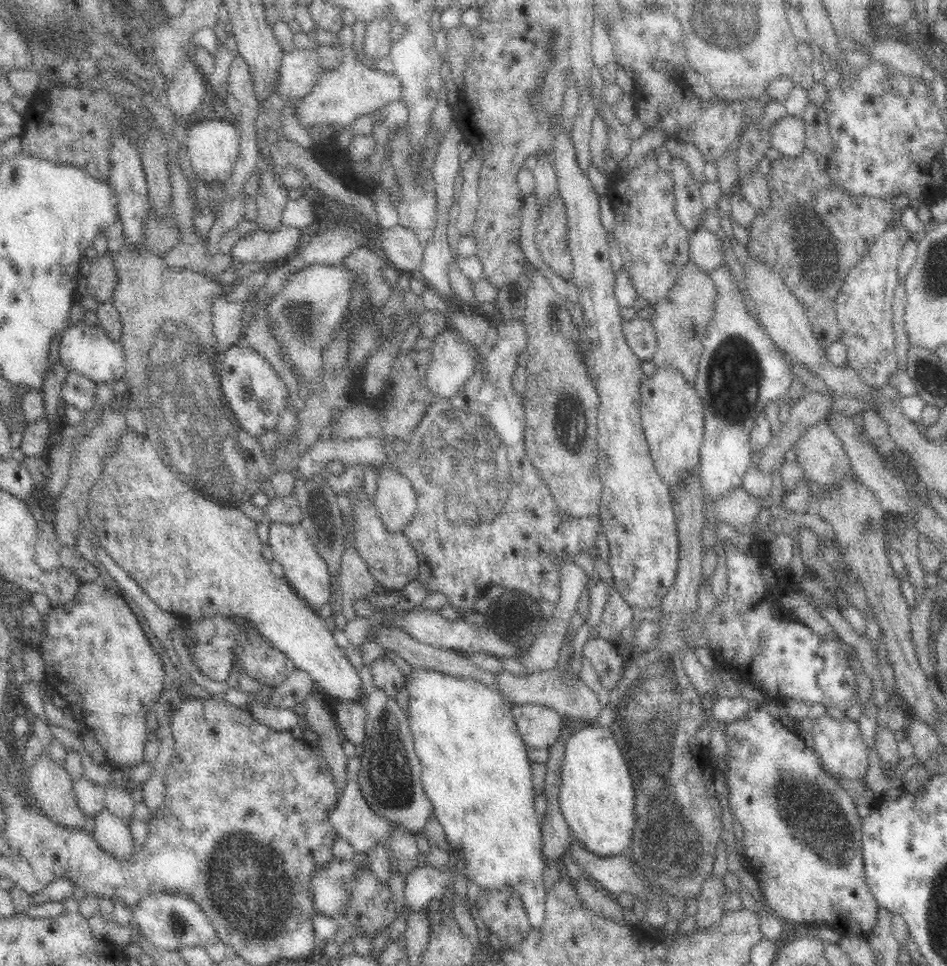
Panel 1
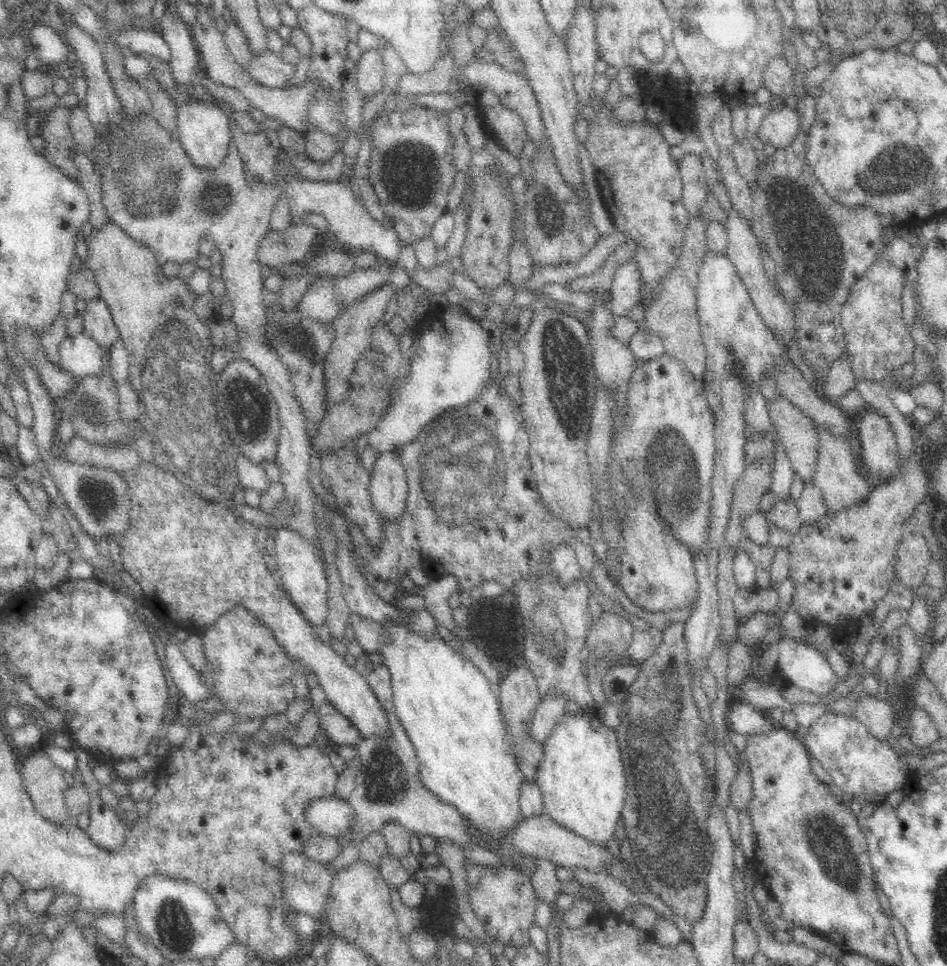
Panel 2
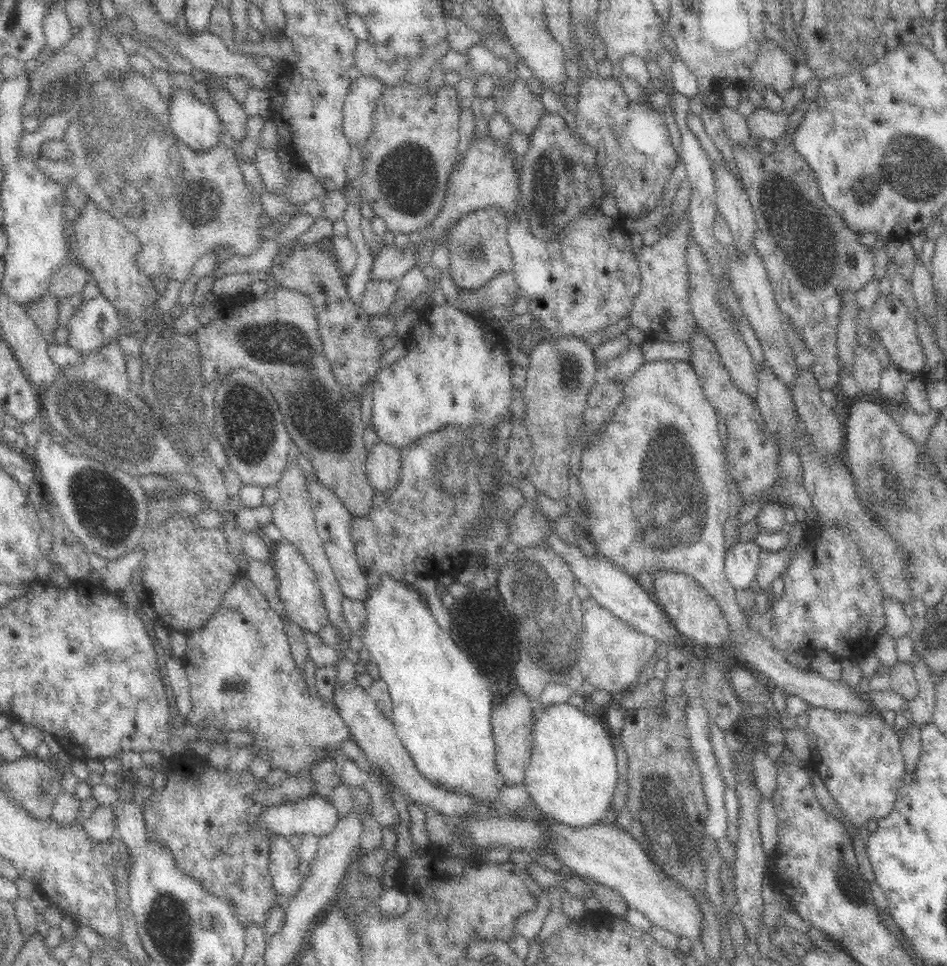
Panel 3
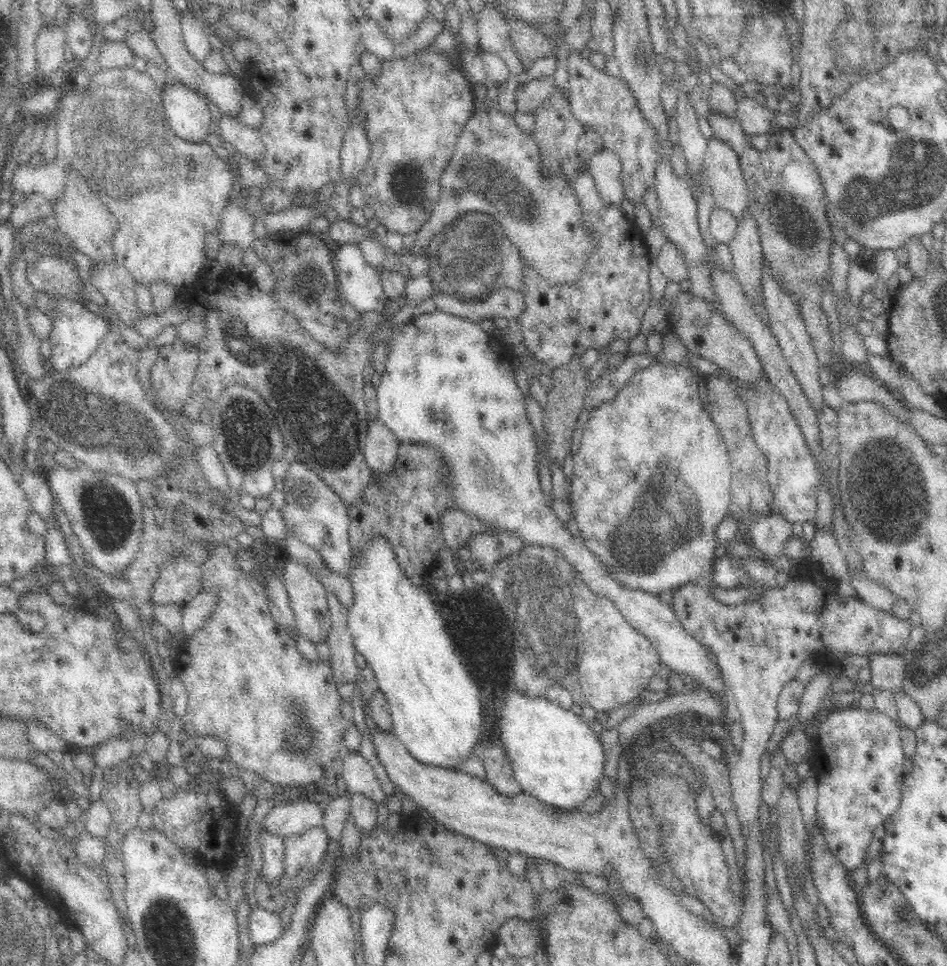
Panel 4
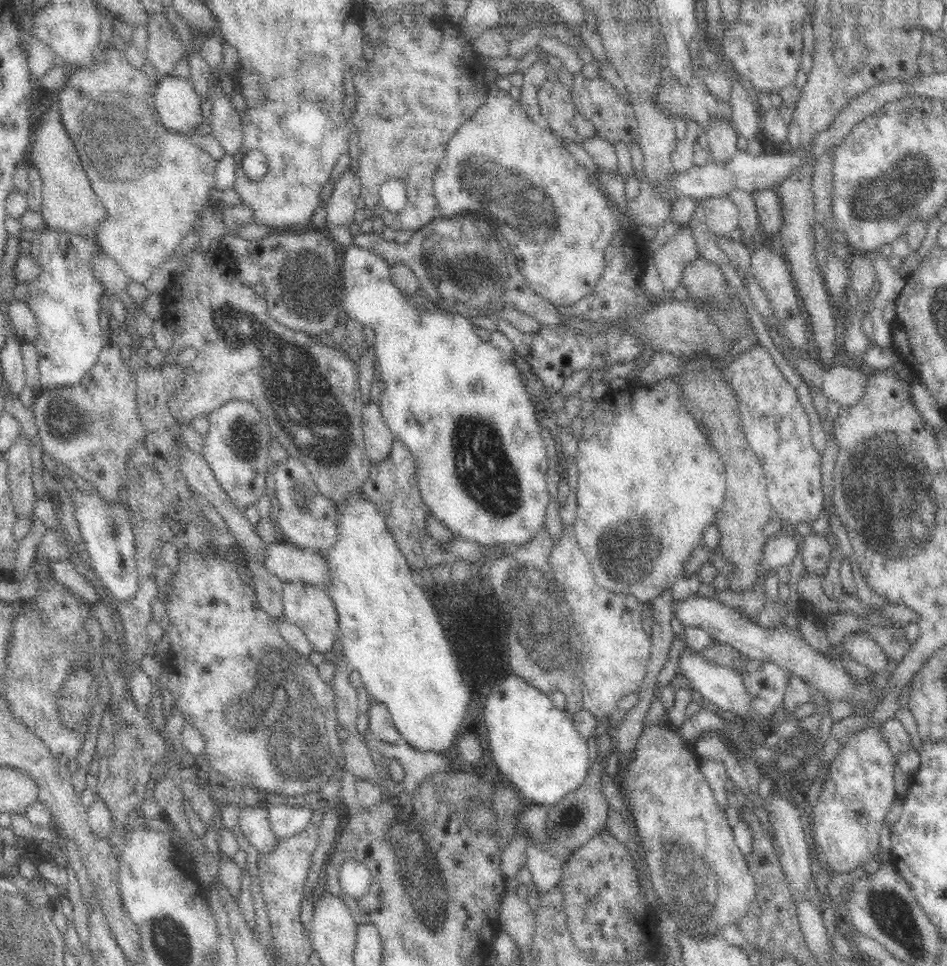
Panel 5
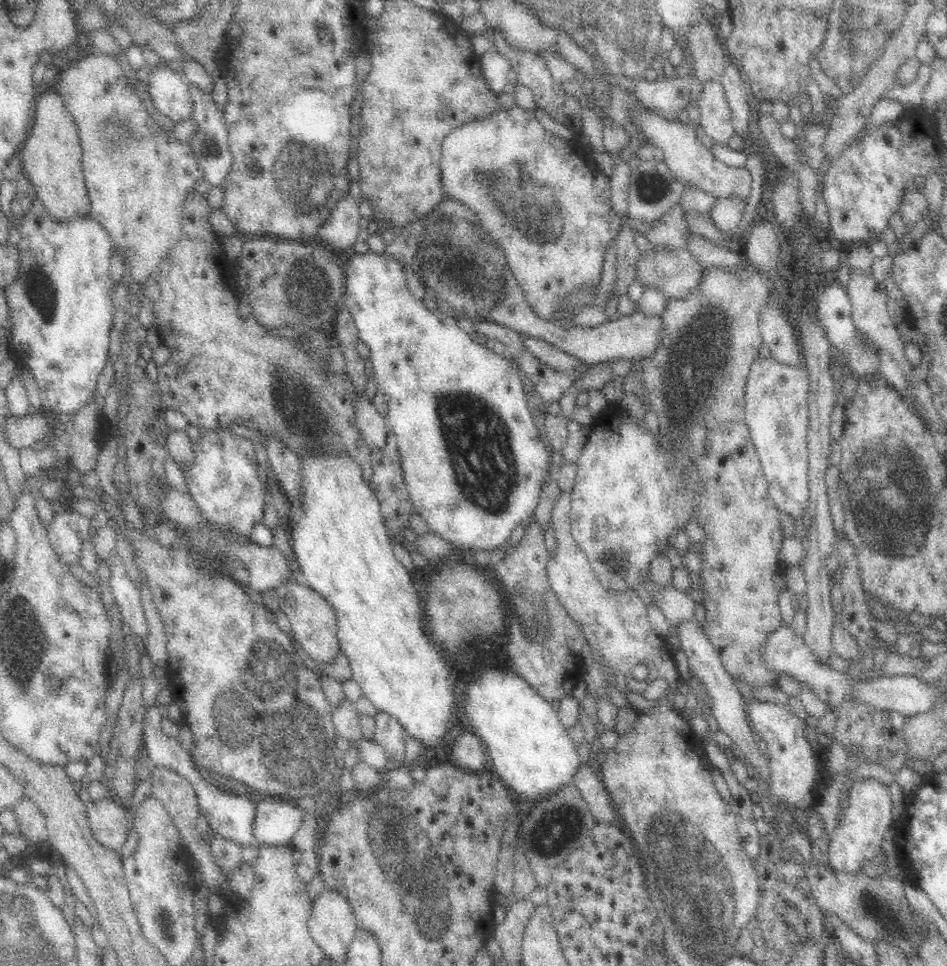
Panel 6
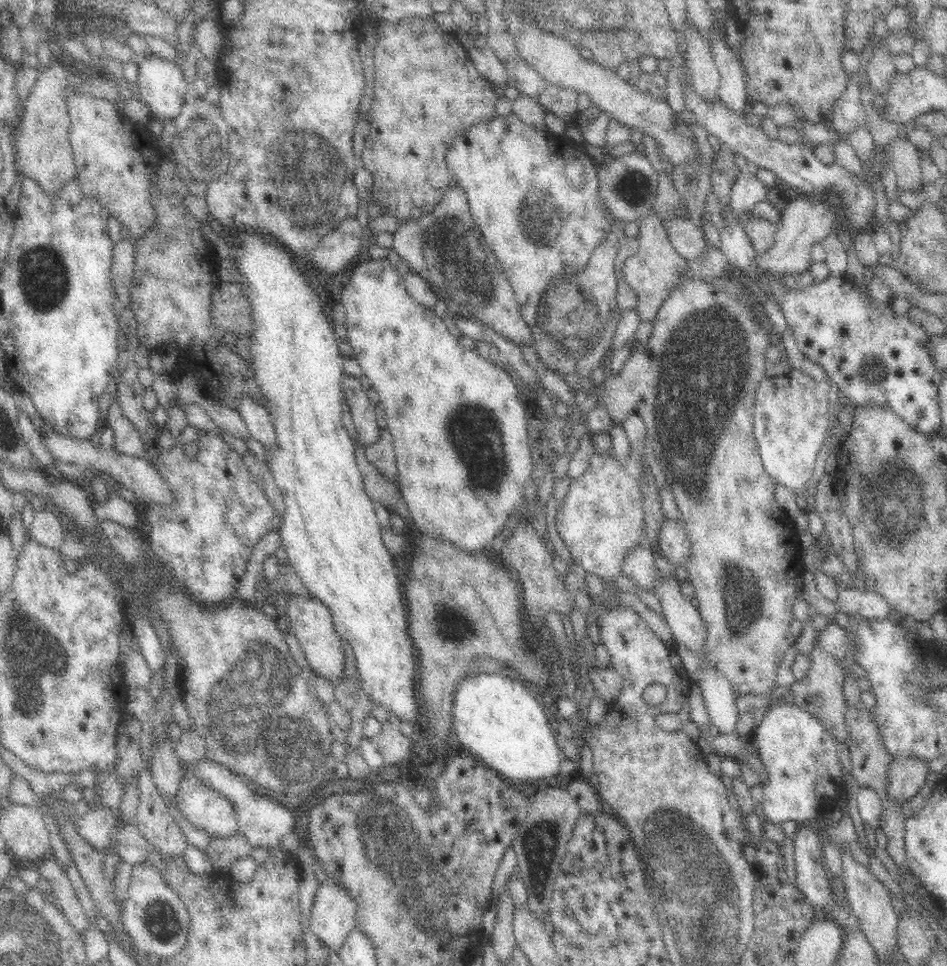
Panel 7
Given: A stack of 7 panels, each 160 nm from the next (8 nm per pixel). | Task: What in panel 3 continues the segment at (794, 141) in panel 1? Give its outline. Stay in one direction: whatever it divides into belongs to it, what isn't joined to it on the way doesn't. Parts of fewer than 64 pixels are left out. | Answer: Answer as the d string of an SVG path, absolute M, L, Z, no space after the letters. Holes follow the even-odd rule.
M765 104L756 107L750 116L746 117L748 133L754 139L766 139L774 141L782 137L786 132L789 116L781 112L773 112L766 108Z

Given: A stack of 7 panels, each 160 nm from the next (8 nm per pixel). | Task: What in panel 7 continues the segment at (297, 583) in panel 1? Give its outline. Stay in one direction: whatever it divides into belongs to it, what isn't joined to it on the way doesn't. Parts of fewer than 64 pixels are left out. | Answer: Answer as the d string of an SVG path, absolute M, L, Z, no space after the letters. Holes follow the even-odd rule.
M294 595L288 600L287 609L288 620L291 621L294 634L298 639L299 645L302 646L304 656L312 673L316 677L324 679L324 681L330 681L336 686L346 677L346 658L343 647L340 644L342 638L337 635L330 610L317 599Z

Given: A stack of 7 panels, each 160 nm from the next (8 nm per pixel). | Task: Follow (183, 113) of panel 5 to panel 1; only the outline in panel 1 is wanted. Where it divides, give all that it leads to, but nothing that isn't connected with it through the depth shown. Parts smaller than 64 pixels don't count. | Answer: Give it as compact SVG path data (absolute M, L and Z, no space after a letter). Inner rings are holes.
M207 119L191 125L188 123L184 142L186 159L190 161L194 174L199 180L205 182L226 180L238 156L238 136L238 129L228 119Z

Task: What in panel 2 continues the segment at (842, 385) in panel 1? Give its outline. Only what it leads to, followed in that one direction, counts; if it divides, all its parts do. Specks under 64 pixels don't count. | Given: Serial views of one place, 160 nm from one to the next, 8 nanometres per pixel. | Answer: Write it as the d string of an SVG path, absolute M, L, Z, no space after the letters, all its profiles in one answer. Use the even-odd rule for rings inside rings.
M732 205L730 212L728 212L725 217L725 227L727 230L727 248L725 253L737 268L739 277L746 285L751 301L760 313L766 326L771 328L786 345L789 345L792 336L795 336L796 333L794 313L792 313L792 307L786 303L782 296L774 291L774 288L770 285L768 278L764 274L763 260L761 258L763 256L762 246L757 242L751 223L748 222L746 217L742 217L742 215L734 209L734 205Z

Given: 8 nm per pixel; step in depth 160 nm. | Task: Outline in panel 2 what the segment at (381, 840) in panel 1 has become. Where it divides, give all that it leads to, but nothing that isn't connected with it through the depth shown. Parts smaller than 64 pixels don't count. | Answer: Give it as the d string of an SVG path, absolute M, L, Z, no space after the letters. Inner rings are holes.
M334 797L312 800L305 810L306 821L314 834L336 837L350 828L353 811L349 801Z

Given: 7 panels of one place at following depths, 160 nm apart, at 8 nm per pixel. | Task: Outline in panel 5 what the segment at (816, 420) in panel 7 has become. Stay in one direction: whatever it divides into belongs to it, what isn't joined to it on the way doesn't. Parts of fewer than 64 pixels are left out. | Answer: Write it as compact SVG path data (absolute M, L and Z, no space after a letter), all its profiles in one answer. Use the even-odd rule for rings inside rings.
M759 345L740 354L721 373L736 393L742 428L762 465L767 497L774 512L785 526L814 523L823 511L824 502L821 457L812 445L808 413L798 399L796 388L786 381L772 356Z

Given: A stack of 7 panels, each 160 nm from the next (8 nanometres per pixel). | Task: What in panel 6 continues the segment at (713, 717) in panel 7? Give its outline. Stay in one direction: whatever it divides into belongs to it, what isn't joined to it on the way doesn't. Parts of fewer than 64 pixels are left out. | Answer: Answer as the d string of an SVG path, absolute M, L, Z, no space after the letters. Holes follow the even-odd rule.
M686 618L681 623L675 625L681 649L688 658L688 665L692 673L702 683L702 686L708 696L711 715L716 721L718 730L724 732L731 738L731 742L737 744L750 764L754 766L755 776L763 778L767 783L770 782L770 767L766 763L765 752L758 745L757 737L751 730L751 725L746 721L744 713L744 698L738 691L735 681L727 674L718 657L715 648L712 646L710 639L701 628L700 623L693 618Z

